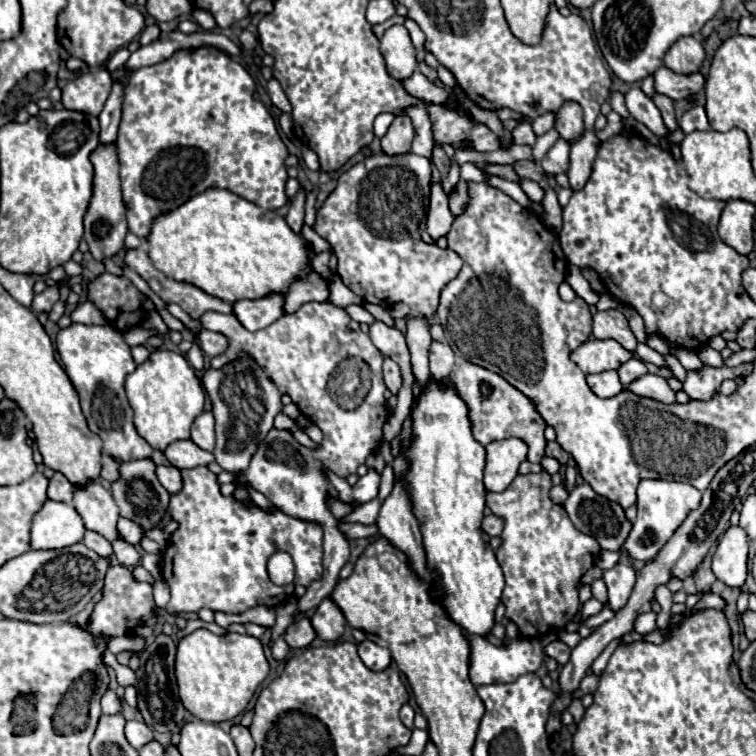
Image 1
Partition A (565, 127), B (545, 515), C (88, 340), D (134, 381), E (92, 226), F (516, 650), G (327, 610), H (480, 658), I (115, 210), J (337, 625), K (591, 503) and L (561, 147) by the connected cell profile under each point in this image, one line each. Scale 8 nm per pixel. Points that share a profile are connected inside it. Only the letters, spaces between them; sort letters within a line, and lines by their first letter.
A
B
C
D
E I
F H
G J
K
L

